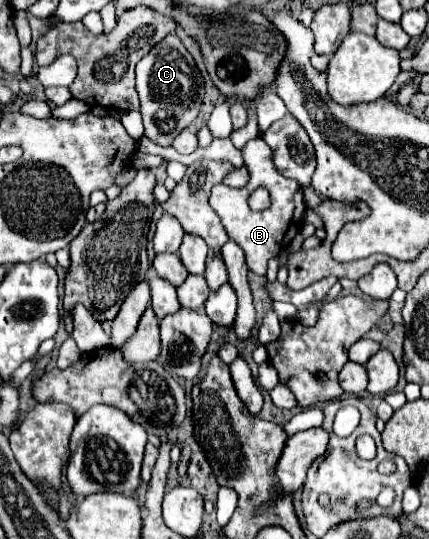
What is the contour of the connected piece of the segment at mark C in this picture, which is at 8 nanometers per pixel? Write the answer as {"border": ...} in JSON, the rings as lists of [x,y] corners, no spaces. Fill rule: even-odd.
{"border":[[[169,33],[137,63],[137,93],[145,121],[145,137],[161,147],[171,147],[173,139],[193,123],[203,99],[203,77],[195,67],[191,53],[175,33]]]}

